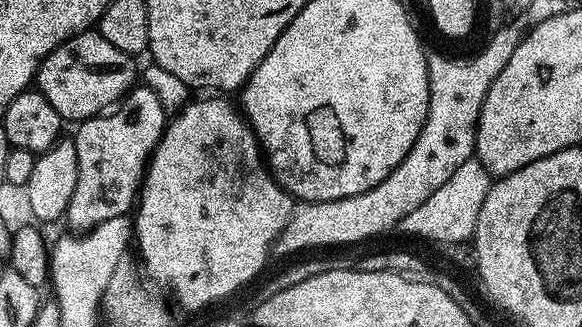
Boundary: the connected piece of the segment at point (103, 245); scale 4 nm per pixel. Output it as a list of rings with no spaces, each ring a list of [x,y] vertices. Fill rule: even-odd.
[[[122,215],[110,222],[102,222],[98,228],[68,235],[72,236],[62,237],[57,242],[56,248],[54,244],[50,252],[50,286],[56,290],[54,292],[55,303],[62,300],[84,300],[84,296],[88,296],[88,300],[96,300],[96,292],[106,290],[106,284],[110,282],[111,275],[114,274],[114,270],[127,255],[127,248],[131,247],[134,238],[133,221],[127,215]],[[76,288],[88,288],[88,292],[76,292]]]

